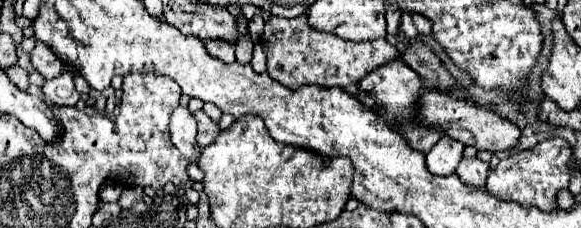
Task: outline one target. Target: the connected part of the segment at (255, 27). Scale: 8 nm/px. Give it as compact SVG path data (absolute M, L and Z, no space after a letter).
M254 16L249 23L250 36L254 42L260 41L263 35L264 20L261 16Z

